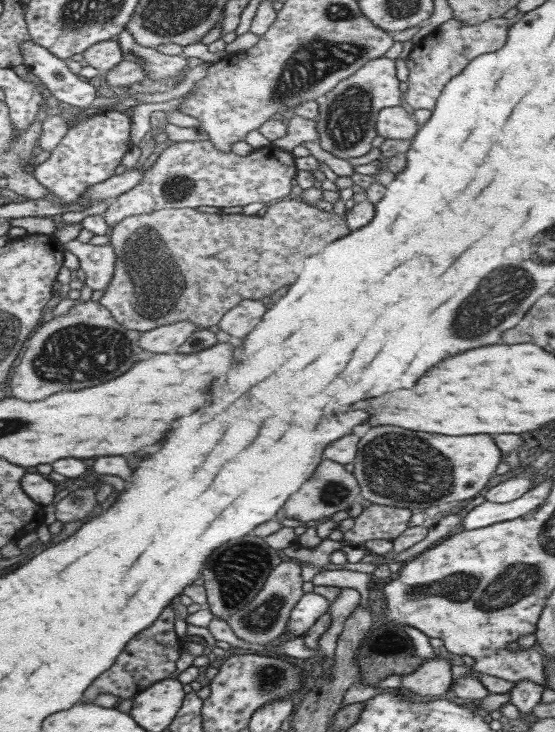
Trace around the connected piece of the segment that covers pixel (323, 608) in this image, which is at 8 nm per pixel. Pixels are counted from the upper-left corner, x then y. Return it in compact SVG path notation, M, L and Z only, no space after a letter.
M314 592L304 593L290 613L286 635L291 638L303 637L327 610L329 602L326 597Z

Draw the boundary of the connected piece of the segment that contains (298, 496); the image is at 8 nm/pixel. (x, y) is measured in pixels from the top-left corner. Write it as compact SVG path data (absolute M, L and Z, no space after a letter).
M322 460L320 466L302 484L300 490L286 500L281 512L285 518L294 518L302 522L320 520L320 518L330 517L340 510L347 511L353 503L361 500L360 495L361 489L357 478L344 469L344 465L330 462L330 460Z

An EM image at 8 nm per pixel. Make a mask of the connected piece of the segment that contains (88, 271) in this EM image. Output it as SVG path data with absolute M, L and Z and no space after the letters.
M78 239L63 243L64 249L79 258L80 268L88 276L86 286L92 290L106 290L115 272L114 253L110 244L93 245Z

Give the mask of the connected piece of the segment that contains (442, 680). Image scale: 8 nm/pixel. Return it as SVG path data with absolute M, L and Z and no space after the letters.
M440 657L428 658L420 668L403 675L399 689L410 690L424 700L444 696L453 681L451 666L448 660Z

